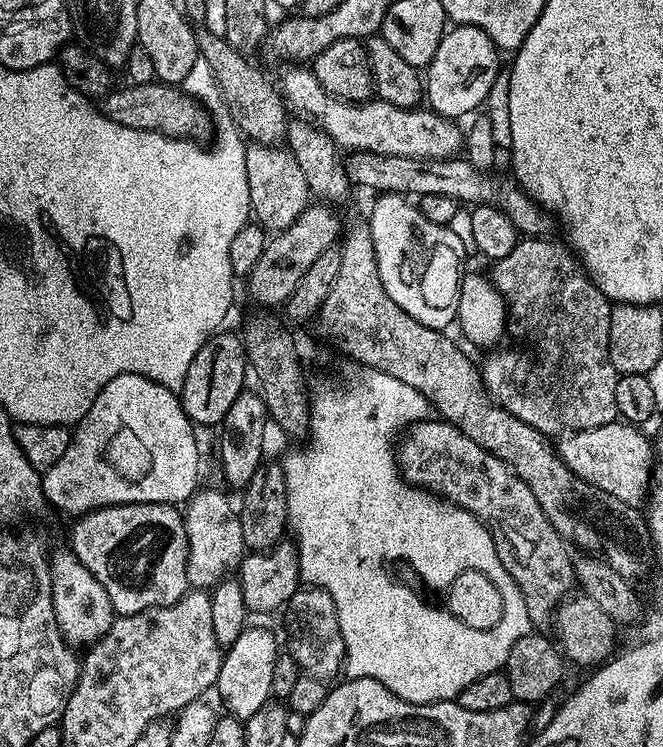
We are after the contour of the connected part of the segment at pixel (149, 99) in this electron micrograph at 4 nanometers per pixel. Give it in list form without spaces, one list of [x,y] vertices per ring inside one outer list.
[[[159,82],[151,84],[129,83],[127,87],[117,87],[103,97],[102,111],[110,122],[118,122],[118,126],[130,126],[134,130],[160,132],[163,136],[200,138],[196,136],[204,136],[207,132],[209,135],[209,113],[200,101],[189,96],[179,87]]]

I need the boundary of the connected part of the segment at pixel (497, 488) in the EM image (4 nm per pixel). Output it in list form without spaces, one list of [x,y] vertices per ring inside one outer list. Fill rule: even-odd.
[[[443,418],[409,424],[403,436],[395,449],[397,465],[406,466],[406,470],[400,470],[400,475],[412,487],[423,488],[449,504],[456,504],[488,527],[496,547],[496,557],[502,566],[506,566],[510,578],[514,578],[522,594],[522,602],[526,602],[530,622],[540,630],[544,630],[547,624],[549,627],[557,606],[573,591],[576,570],[573,553],[568,553],[569,545],[560,537],[558,530],[554,530],[542,506],[538,506],[538,498],[534,498],[530,486],[526,486],[526,482],[506,466],[506,462],[478,446],[474,438]]]

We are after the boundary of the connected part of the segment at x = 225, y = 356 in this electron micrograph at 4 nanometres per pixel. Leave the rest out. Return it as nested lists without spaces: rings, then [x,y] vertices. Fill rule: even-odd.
[[[217,331],[200,347],[198,354],[194,354],[194,362],[190,362],[190,368],[186,370],[186,382],[178,393],[185,414],[196,426],[223,425],[230,406],[234,406],[234,398],[246,388],[244,375],[249,375],[250,367],[243,339],[224,331]]]

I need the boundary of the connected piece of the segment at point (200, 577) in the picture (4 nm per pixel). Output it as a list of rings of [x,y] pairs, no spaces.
[[[201,487],[187,501],[182,515],[188,539],[188,587],[211,590],[229,574],[235,573],[246,555],[239,511],[218,489]]]

